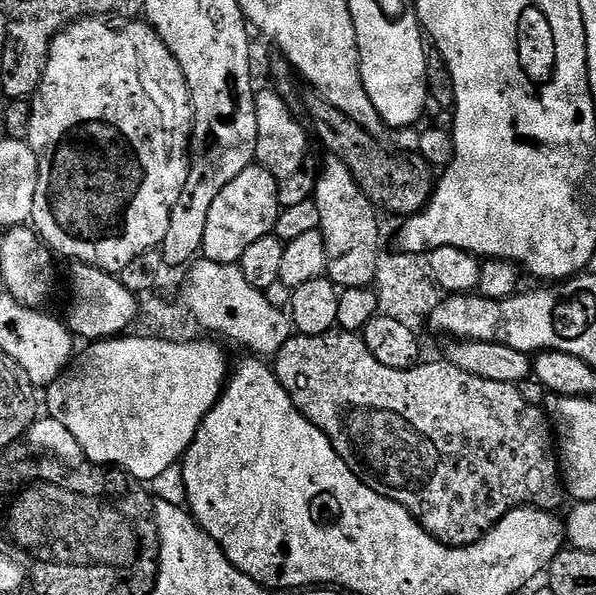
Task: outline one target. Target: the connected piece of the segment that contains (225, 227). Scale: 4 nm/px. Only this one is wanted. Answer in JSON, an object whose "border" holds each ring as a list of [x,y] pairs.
{"border":[[[251,164],[244,168],[233,180],[212,200],[212,208],[208,212],[208,224],[204,228],[204,240],[201,253],[207,259],[224,263],[241,263],[244,252],[256,240],[273,231],[278,223],[280,205],[277,190],[279,179],[274,177],[260,165]]]}

